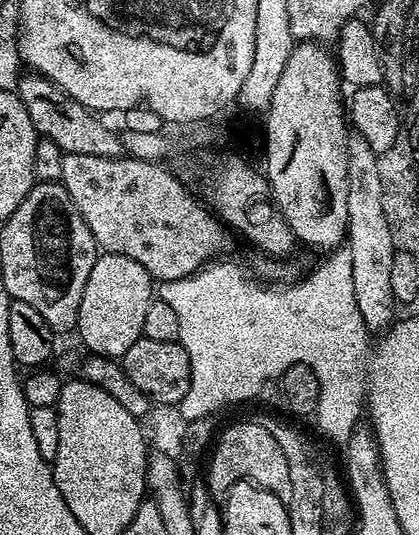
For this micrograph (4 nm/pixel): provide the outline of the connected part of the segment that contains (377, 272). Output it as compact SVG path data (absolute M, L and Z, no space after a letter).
M355 133L348 137L348 160L346 169L348 170L348 196L346 205L348 206L348 234L346 236L346 250L350 257L352 266L352 292L356 307L360 311L360 316L369 332L380 333L392 326L394 316L392 310L398 307L397 299L390 287L390 269L394 262L394 257L398 250L398 244L394 240L394 232L385 227L389 217L389 212L384 211L384 187L380 184L380 159L381 156L370 145L366 145L366 137Z

